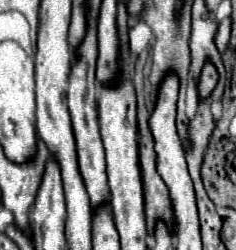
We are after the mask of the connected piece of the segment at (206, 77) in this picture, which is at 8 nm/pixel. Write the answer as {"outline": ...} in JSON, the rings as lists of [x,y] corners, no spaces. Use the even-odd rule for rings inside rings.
{"outline":[[[205,62],[205,70],[201,70],[201,78],[197,80],[199,100],[201,100],[201,98],[209,98],[209,94],[215,90],[217,82],[219,82],[217,68],[215,68],[211,62]]]}

